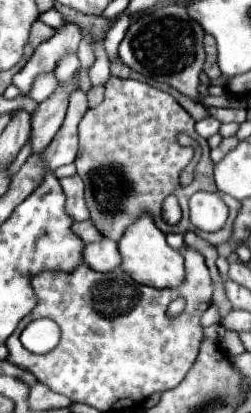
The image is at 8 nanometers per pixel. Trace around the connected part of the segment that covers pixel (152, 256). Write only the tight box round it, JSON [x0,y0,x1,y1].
[119,218,185,288]

